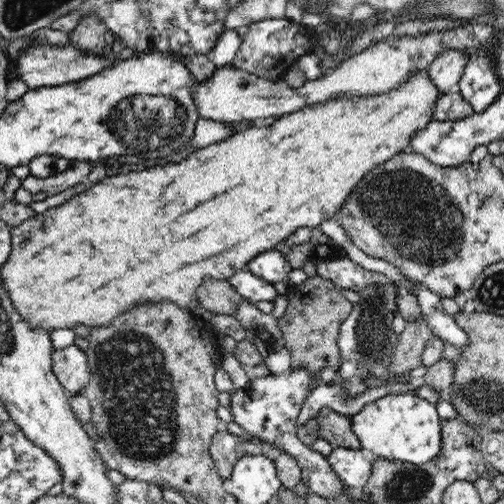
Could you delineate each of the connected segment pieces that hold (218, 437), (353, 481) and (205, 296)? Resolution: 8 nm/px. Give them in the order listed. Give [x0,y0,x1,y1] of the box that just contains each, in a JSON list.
[[209,426,249,481],[328,447,372,490],[196,278,245,316]]

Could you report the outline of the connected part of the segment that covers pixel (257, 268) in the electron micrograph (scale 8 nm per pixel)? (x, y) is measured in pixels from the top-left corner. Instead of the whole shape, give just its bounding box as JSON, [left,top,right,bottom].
[247,249,292,287]

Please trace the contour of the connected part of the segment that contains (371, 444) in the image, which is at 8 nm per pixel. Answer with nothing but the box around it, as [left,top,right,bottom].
[349,394,441,465]

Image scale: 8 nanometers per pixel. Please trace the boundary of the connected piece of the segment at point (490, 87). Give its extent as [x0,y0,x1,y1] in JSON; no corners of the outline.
[457,50,503,112]

